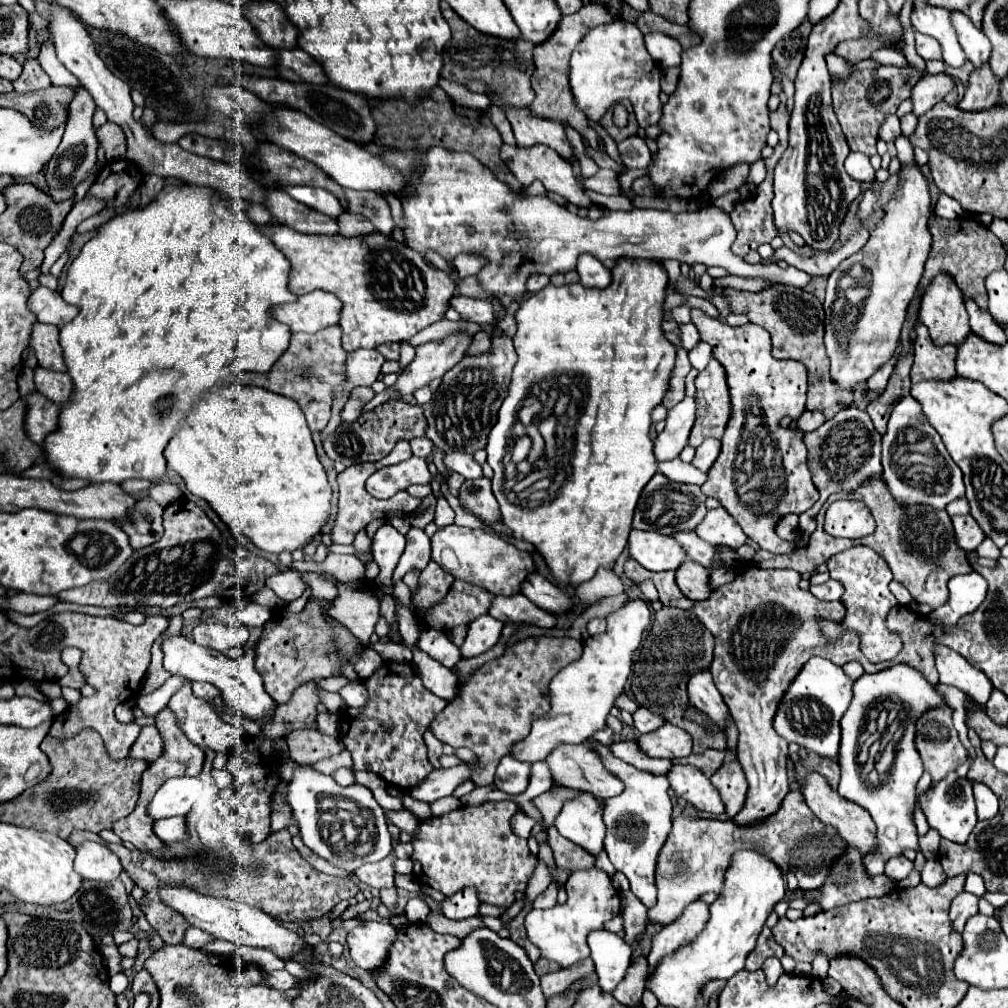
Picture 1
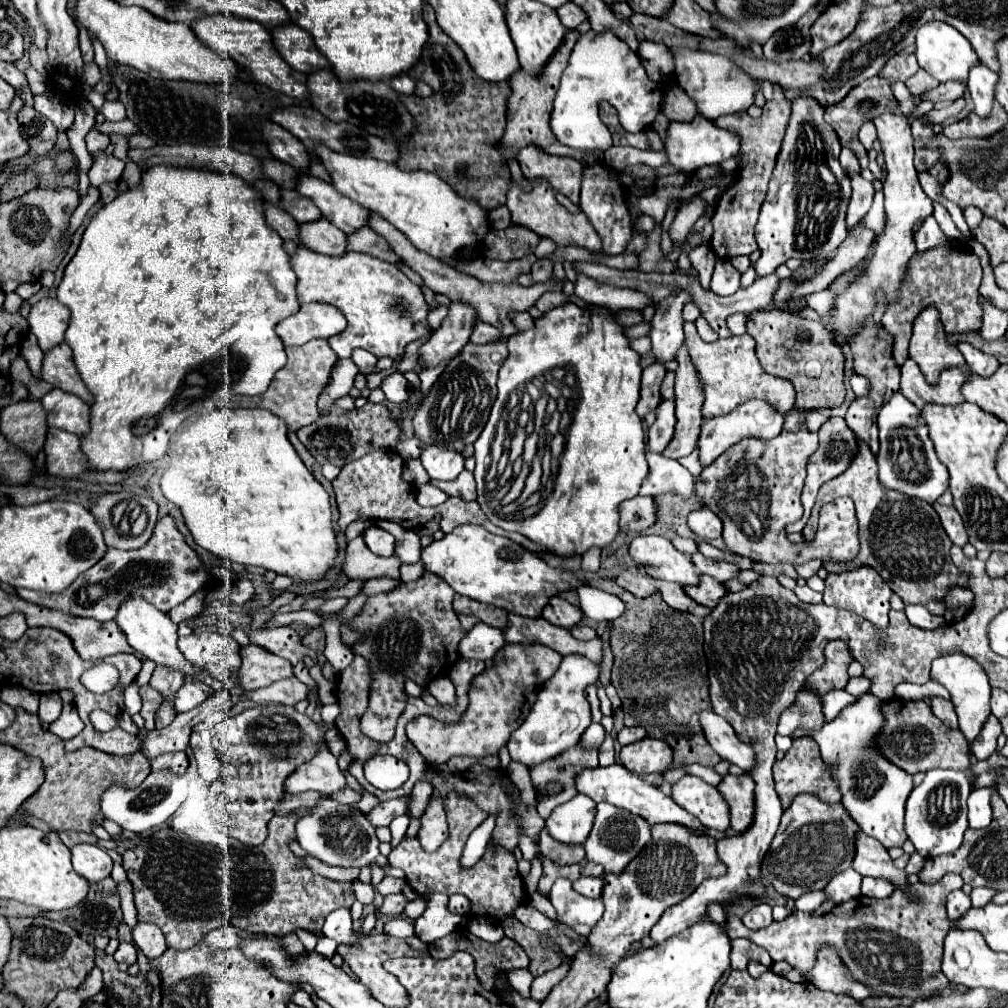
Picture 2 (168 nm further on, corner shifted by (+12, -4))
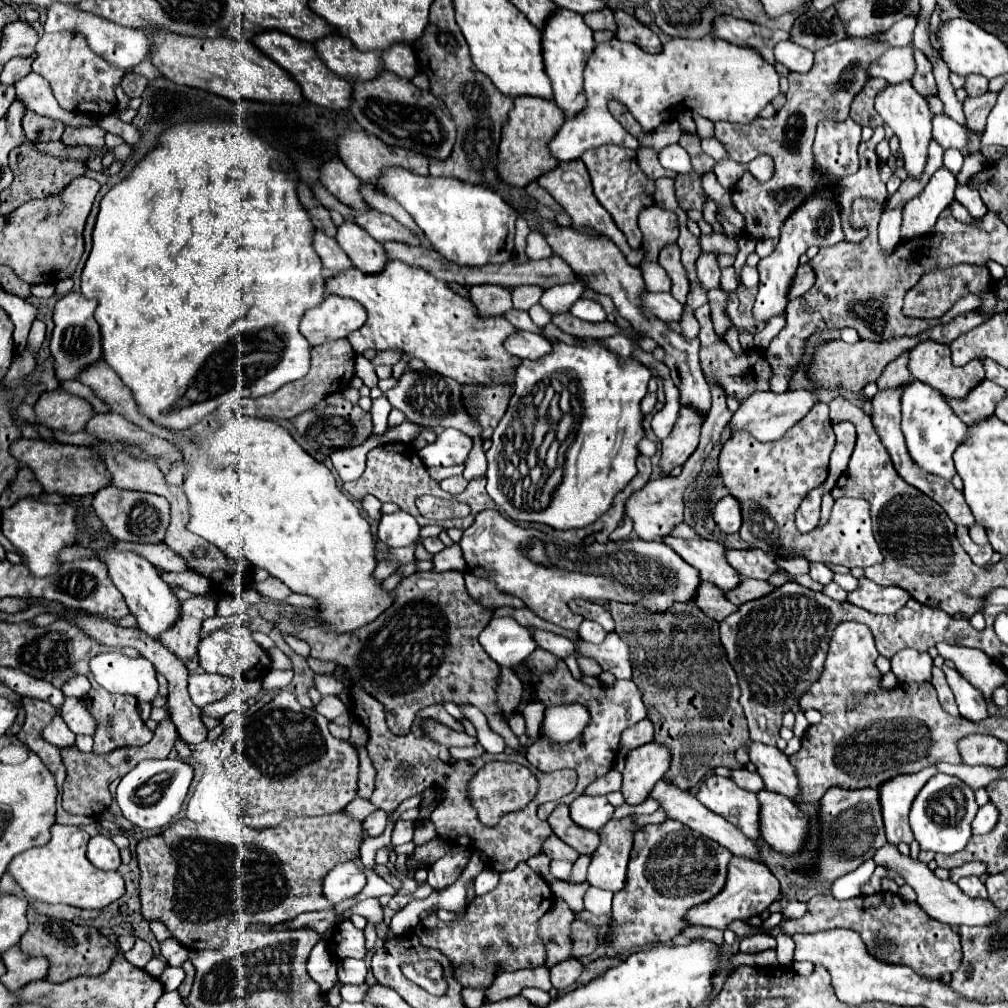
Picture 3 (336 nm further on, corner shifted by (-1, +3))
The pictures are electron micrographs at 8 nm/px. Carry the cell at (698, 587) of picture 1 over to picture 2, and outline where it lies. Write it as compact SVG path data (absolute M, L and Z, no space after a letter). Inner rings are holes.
M701 576L699 586L683 586L683 590L687 592L687 596L707 608L713 608L723 594L727 594L727 590L723 588L721 582L717 582L711 576Z

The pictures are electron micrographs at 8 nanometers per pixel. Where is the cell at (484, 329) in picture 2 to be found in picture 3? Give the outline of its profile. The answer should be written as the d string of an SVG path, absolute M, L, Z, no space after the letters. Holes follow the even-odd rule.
M518 331L516 335L508 337L504 347L508 353L528 361L536 361L540 355L548 355L548 351L552 351L552 343L548 339L530 331Z

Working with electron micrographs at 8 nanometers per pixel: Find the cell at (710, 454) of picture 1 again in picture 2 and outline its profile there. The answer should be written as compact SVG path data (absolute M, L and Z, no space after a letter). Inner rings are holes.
M749 400L743 406L739 406L735 412L719 416L719 418L711 418L703 424L699 440L697 440L697 448L699 448L699 462L701 466L709 466L723 450L727 450L729 446L733 446L735 442L739 442L745 436L755 436L755 438L775 438L783 428L783 416L769 406L763 400Z

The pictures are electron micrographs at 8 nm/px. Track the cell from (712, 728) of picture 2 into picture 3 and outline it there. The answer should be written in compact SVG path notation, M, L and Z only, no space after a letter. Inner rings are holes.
M754 741L748 743L748 749L750 749L750 761L758 767L758 773L764 779L766 789L776 791L798 803L800 797L798 775L788 757L776 747L768 747Z

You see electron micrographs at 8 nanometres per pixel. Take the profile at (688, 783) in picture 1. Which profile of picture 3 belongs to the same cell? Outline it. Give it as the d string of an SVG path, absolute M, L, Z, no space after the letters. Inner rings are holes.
M712 775L708 777L696 799L710 811L734 823L746 837L760 839L760 801L756 793L738 787L732 779Z

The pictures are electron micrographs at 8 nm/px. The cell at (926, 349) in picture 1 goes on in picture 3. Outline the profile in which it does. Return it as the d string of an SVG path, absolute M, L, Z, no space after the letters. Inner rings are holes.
M984 379L978 387L974 387L966 399L948 399L948 405L954 409L954 413L966 423L966 425L976 425L982 423L984 419L994 415L996 403L1004 399L1006 389L998 387L996 383Z

